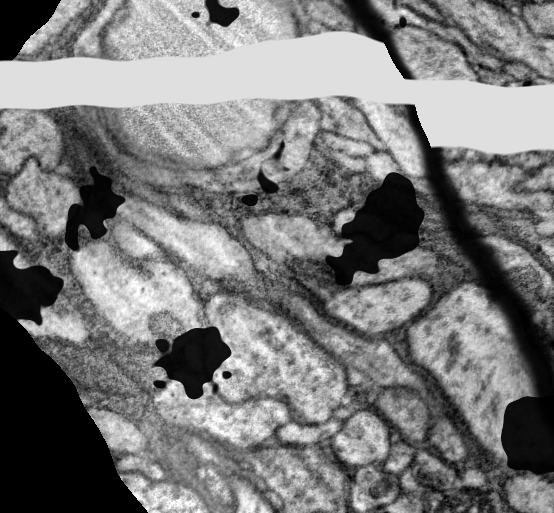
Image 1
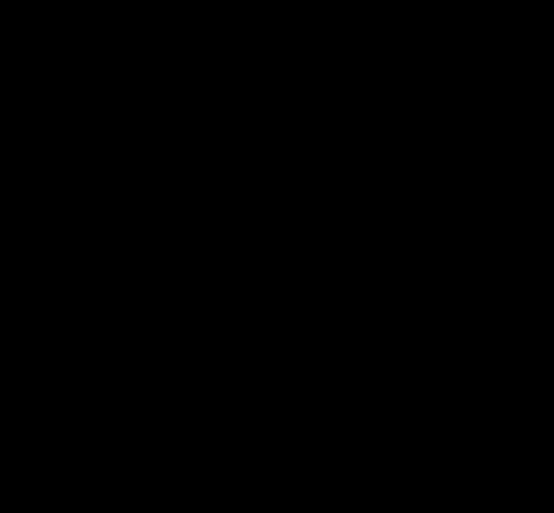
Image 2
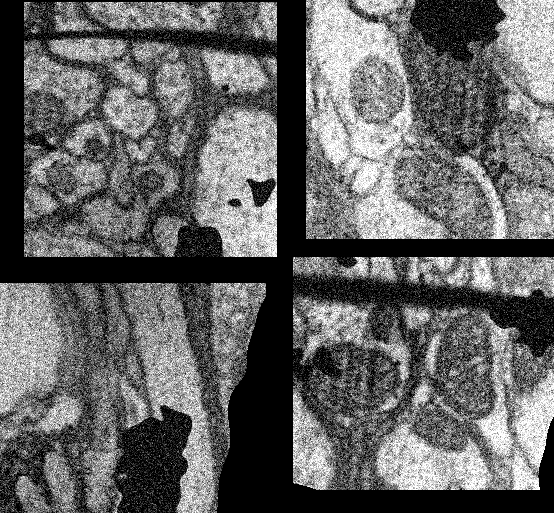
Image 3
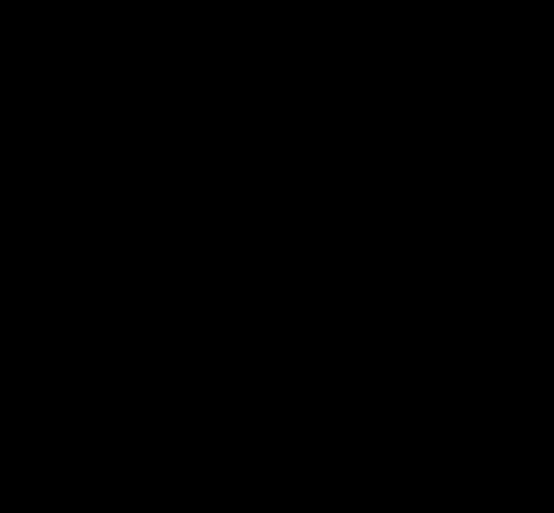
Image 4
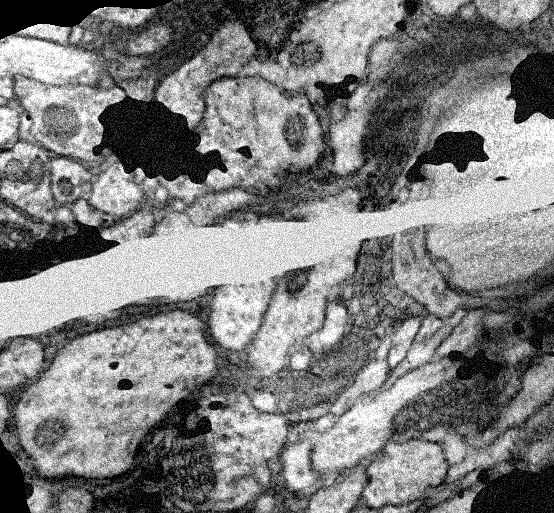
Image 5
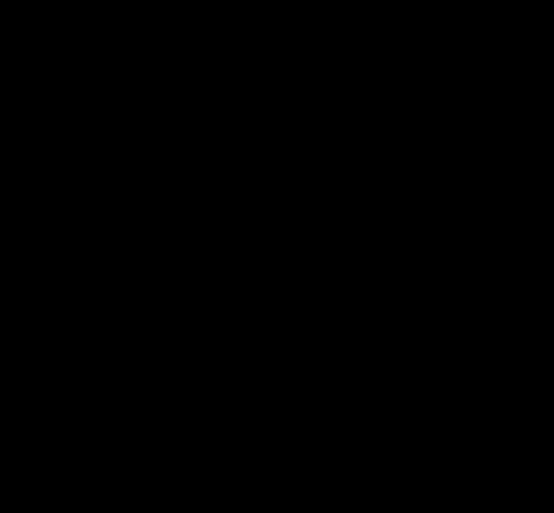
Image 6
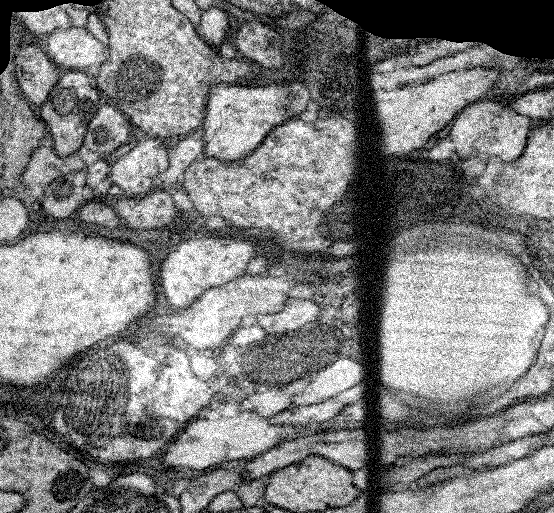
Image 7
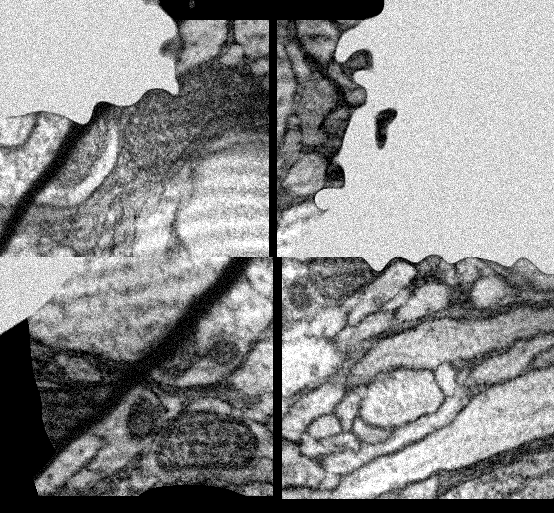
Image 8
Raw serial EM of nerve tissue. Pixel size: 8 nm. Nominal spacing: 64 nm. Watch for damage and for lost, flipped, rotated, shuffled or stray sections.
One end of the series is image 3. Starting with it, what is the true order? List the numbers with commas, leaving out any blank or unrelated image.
3, 8, 7, 5, 1

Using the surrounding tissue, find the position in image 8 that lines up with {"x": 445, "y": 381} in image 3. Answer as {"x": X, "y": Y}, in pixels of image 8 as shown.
{"x": 180, "y": 422}

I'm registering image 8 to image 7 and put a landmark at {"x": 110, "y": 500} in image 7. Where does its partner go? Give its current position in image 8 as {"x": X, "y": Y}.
{"x": 191, "y": 425}

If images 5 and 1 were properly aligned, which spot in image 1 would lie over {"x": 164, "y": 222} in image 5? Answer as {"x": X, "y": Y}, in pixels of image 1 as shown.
{"x": 379, "y": 378}

